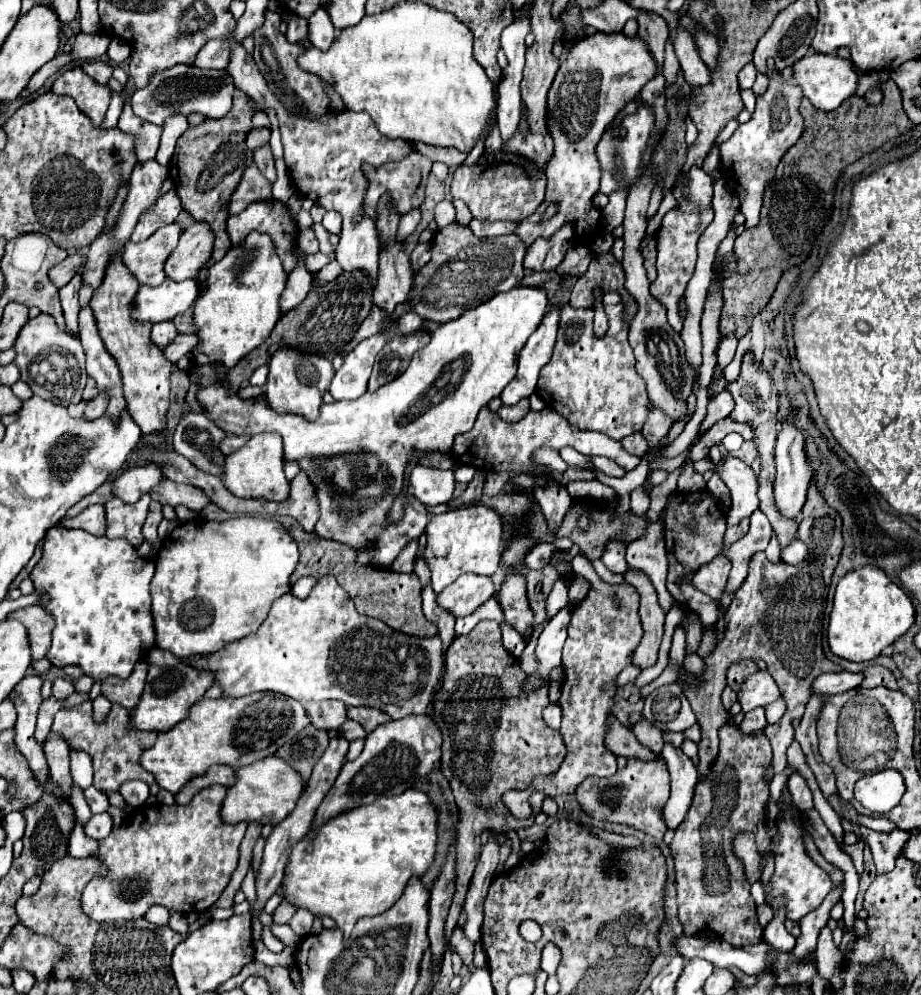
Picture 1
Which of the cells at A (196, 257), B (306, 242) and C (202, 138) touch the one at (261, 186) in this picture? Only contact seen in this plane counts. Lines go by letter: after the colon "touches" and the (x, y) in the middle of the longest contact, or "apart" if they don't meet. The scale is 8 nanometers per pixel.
A: apart
B: apart
C: touches (236, 187)

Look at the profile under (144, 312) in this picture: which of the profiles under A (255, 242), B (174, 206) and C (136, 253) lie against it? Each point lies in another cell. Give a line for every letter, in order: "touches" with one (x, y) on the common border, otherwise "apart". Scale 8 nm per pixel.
A: touches (197, 298)
B: apart
C: touches (154, 285)

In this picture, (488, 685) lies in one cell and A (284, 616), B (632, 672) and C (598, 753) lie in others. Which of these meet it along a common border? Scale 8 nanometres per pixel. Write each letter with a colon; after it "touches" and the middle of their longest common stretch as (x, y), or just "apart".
A: touches (432, 697)
B: apart
C: touches (560, 763)

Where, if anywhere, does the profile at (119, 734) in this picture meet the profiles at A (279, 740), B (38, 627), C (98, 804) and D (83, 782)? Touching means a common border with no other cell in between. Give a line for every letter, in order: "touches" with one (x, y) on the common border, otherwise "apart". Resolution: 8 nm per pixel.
A: touches (143, 766)
B: apart
C: touches (98, 789)
D: touches (91, 759)

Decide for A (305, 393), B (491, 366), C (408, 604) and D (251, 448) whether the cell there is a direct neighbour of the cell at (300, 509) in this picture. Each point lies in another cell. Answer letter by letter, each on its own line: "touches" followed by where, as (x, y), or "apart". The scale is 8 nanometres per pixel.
A: apart
B: touches (316, 496)
C: touches (299, 523)
D: touches (289, 492)

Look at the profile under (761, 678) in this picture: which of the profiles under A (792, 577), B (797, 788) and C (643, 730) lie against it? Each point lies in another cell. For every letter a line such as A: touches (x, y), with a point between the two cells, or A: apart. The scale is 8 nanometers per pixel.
A: touches (775, 682)
B: apart
C: apart

